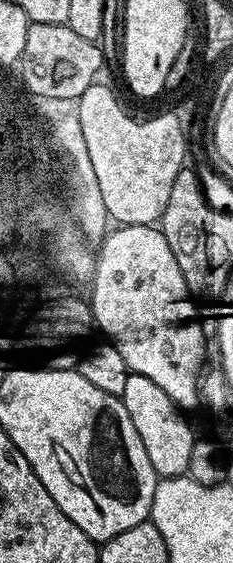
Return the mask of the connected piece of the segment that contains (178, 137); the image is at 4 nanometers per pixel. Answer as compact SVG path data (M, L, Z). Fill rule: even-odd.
M96 82L81 94L77 101L77 113L81 122L82 133L85 134L85 146L88 147L90 162L89 172L95 176L100 187L110 219L116 225L150 224L162 221L163 211L169 202L169 194L173 190L173 178L185 167L189 156L184 125L179 125L175 116L155 116L152 120L134 120L119 105L115 92L106 88L102 82Z

